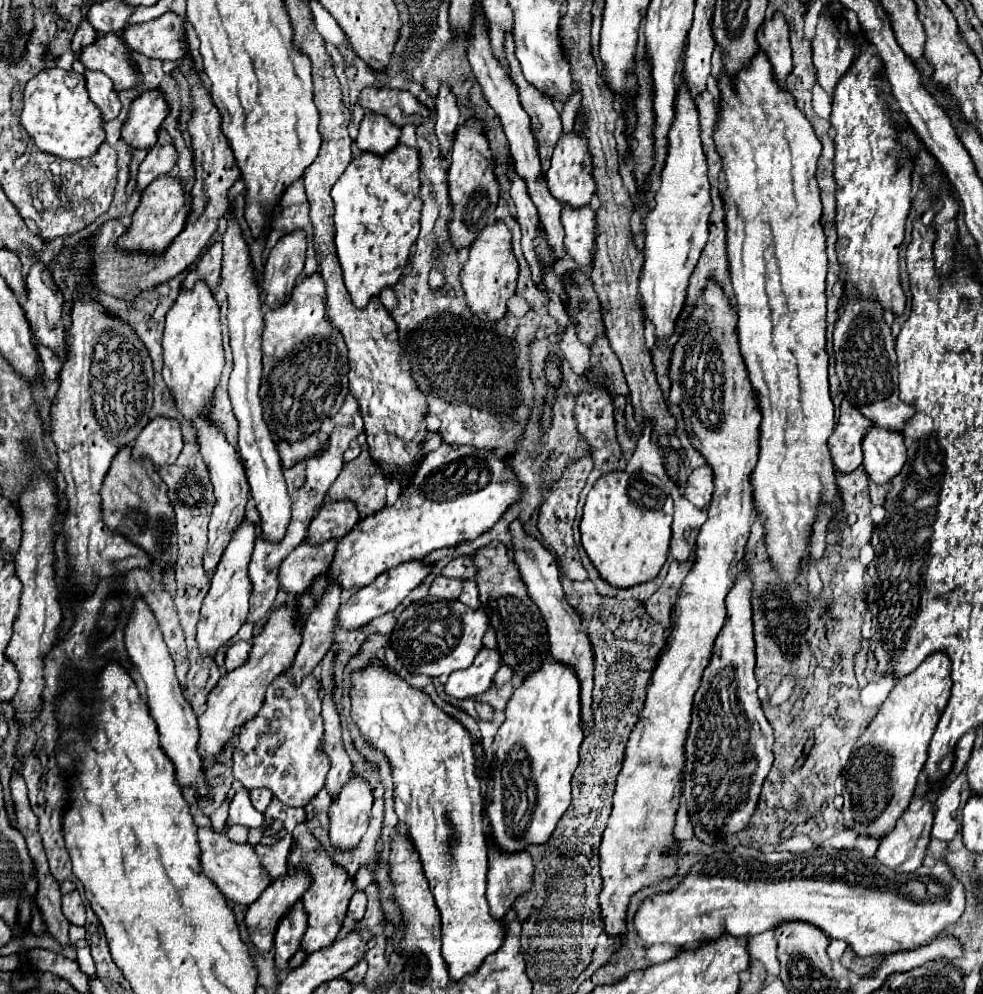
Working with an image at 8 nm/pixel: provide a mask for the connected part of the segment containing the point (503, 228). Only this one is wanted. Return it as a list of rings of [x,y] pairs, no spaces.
[[[504,222],[486,226],[470,246],[470,256],[462,268],[460,280],[466,292],[466,302],[482,320],[500,320],[506,314],[506,302],[514,294],[518,280],[518,262],[512,252],[512,234]]]

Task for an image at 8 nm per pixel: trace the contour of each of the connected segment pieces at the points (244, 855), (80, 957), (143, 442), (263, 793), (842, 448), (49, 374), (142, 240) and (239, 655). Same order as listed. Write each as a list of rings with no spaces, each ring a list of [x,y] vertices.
[[[200,828],[198,840],[200,840],[200,848],[202,848],[204,874],[212,882],[216,882],[216,886],[222,890],[222,894],[226,898],[230,898],[232,902],[242,904],[242,906],[250,906],[260,898],[260,894],[268,888],[268,884],[272,884],[272,878],[268,878],[264,866],[260,864],[254,848],[248,842],[246,844],[232,842],[226,834],[214,832],[210,828]]]
[[[78,948],[76,950],[76,962],[78,962],[78,966],[82,968],[82,972],[86,976],[90,976],[90,978],[94,976],[94,960],[92,960],[88,948]]]
[[[162,416],[150,420],[134,442],[136,458],[148,456],[158,468],[176,462],[180,450],[182,450],[180,422]]]
[[[258,788],[258,790],[252,790],[252,792],[250,792],[250,798],[252,798],[252,806],[254,806],[258,812],[264,812],[266,806],[270,804],[270,800],[272,800],[272,792],[266,790],[266,788]]]
[[[848,402],[842,404],[838,424],[828,438],[828,448],[832,454],[832,462],[840,472],[852,472],[862,464],[862,438],[866,436],[872,420],[862,416]]]
[[[36,343],[35,347],[44,369],[45,378],[51,382],[58,382],[62,366],[61,359],[59,359],[52,350],[45,346]]]
[[[164,174],[144,190],[140,206],[132,214],[132,226],[128,228],[128,234],[123,234],[117,240],[116,246],[128,252],[162,254],[184,228],[188,212],[190,206],[186,204],[186,192],[180,178],[174,174]]]
[[[234,642],[230,644],[228,652],[226,652],[226,658],[224,658],[224,664],[226,664],[226,670],[232,672],[236,670],[238,666],[242,666],[246,660],[248,660],[248,654],[250,654],[250,642]]]

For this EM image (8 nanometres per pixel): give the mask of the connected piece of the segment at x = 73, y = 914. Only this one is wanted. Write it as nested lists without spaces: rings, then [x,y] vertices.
[[[76,890],[62,896],[62,910],[64,910],[64,916],[68,918],[70,924],[84,926],[86,908],[84,908],[84,902],[82,902],[82,898],[80,898],[80,894]]]

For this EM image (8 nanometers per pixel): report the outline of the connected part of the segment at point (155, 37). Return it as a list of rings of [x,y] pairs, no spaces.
[[[166,12],[156,20],[130,26],[128,30],[124,30],[122,40],[132,52],[140,52],[148,58],[180,60],[186,56],[184,22],[186,20],[182,16]]]

